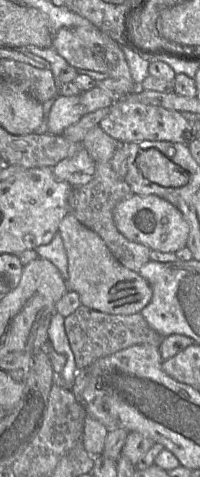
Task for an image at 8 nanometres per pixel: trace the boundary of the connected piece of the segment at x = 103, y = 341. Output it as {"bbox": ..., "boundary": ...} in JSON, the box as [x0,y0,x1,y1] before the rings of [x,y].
{"bbox":[64,305,163,372],"boundary":[[[80,305],[75,312],[64,318],[65,332],[74,354],[77,372],[88,368],[99,358],[138,344],[151,344],[159,347],[163,336],[152,329],[139,313],[115,315],[96,311]]]}

